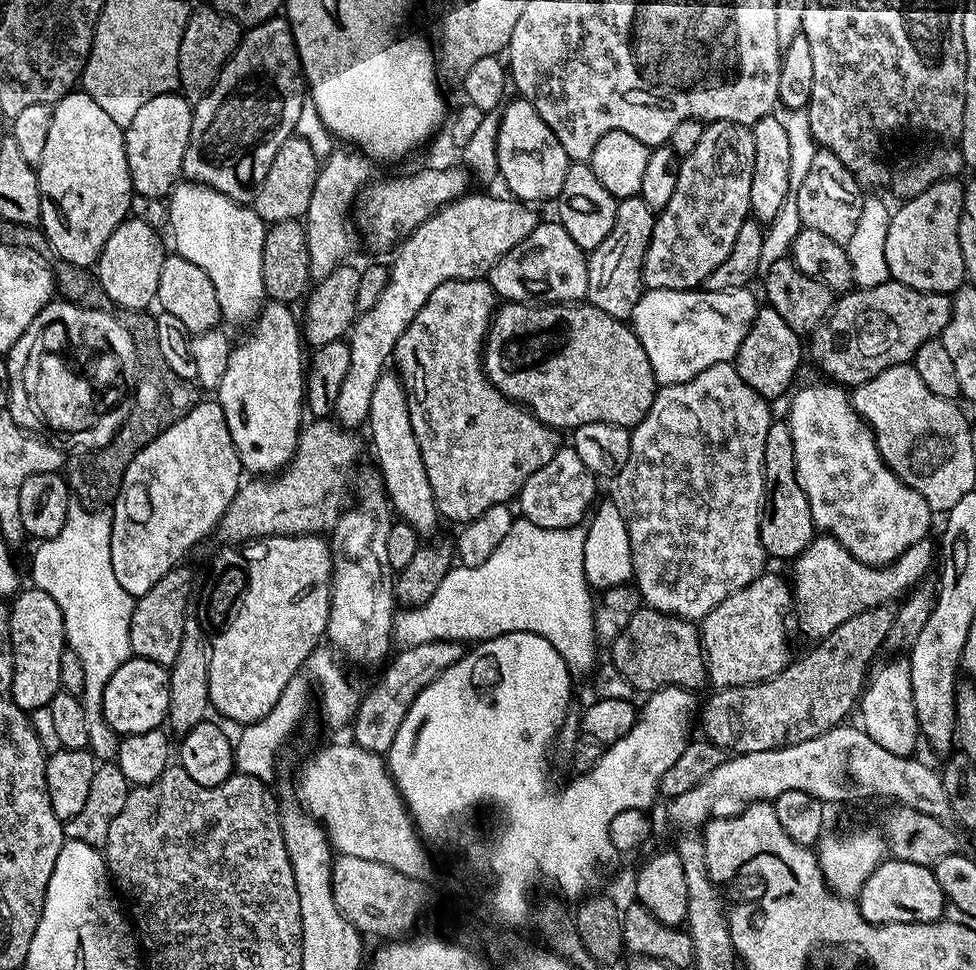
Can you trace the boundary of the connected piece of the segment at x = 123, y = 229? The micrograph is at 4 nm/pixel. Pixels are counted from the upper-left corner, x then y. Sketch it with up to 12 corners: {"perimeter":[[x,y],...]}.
{"perimeter":[[144,220],[116,227],[94,265],[117,309],[156,300],[166,255]]}

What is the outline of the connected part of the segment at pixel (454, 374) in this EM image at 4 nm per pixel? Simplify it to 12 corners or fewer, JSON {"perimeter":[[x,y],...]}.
{"perimeter":[[487,279],[442,282],[398,345],[445,521],[515,501],[557,433],[484,373]]}

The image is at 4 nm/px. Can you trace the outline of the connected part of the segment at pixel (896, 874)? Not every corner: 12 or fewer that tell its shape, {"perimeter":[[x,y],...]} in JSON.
{"perimeter":[[885,858],[858,897],[871,924],[943,920],[935,871]]}

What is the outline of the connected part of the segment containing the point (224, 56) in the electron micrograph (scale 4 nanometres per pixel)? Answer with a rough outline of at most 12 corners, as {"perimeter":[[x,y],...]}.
{"perimeter":[[205,6],[178,46],[178,88],[190,101],[216,85],[242,39],[239,20]]}

